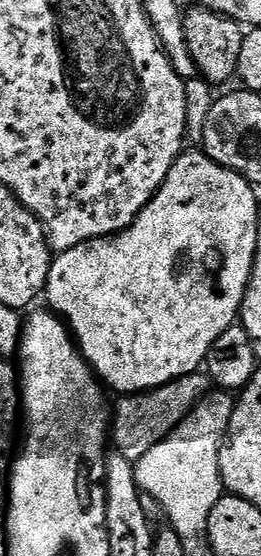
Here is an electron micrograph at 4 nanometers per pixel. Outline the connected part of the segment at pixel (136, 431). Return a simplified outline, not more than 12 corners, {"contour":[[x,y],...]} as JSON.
{"contour":[[195,372],[121,397],[117,455],[136,464],[211,393]]}

